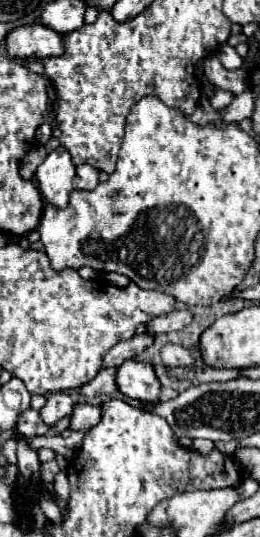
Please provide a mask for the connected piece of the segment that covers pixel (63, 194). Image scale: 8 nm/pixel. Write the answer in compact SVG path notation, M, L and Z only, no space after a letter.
M64 147L54 149L36 171L40 193L48 203L60 209L66 207L68 195L74 189L72 187L74 175L76 175L76 167L70 159L70 153Z

